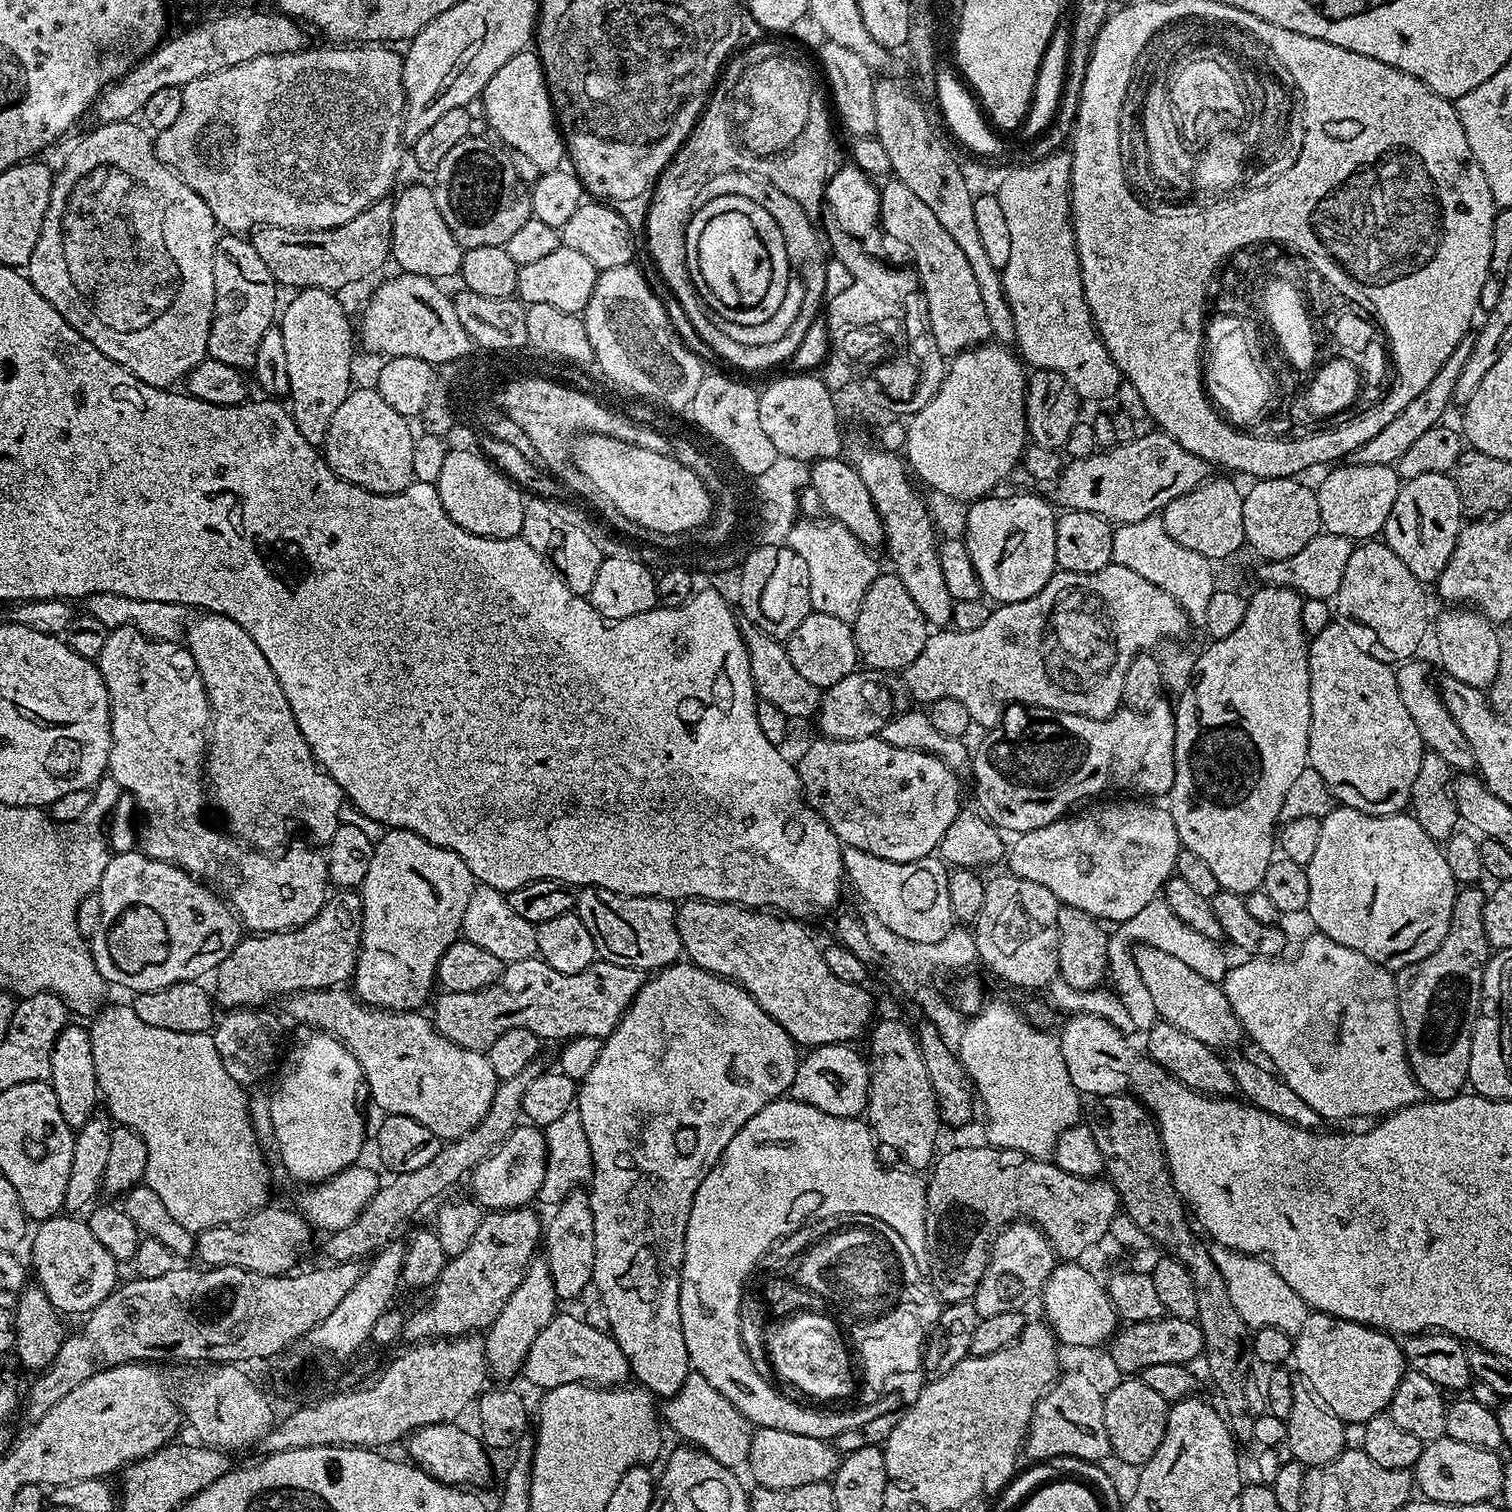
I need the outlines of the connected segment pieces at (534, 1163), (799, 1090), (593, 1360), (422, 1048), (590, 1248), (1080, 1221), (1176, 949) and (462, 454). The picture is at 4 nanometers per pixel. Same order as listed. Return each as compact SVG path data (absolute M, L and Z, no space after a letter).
M521 1123L470 1173L471 1199L481 1209L501 1212L503 1208L522 1208L537 1199L547 1168L547 1142L541 1129Z
M822 1044L796 1066L791 1099L801 1100L826 1114L859 1117L868 1107L868 1062L848 1044Z
M556 1314L534 1338L523 1363L522 1376L541 1390L549 1390L564 1383L587 1382L598 1388L620 1386L629 1379L626 1354L618 1342L603 1327L595 1328L576 1316Z
M337 986L335 988L315 988L309 992L293 992L291 996L287 997L286 1004L288 1004L288 1012L294 1019L300 1020L296 1022L303 1022L305 1025L318 1028L321 1032L329 1032L330 1035L336 1037L337 1040L343 1040L346 1047L354 1054L354 1058L358 1062L358 1066L362 1066L364 1071L364 1080L368 1084L368 1094L371 1103L377 1104L381 1108L381 1113L390 1116L405 1116L406 1118L414 1118L414 1122L422 1122L422 1126L427 1126L430 1130L434 1130L434 1134L441 1142L449 1140L459 1140L462 1134L466 1134L472 1128L478 1126L478 1122L482 1122L482 1118L486 1118L486 1110L490 1110L490 1098L494 1098L494 1090L497 1086L496 1075L493 1068L490 1067L487 1055L483 1051L474 1048L463 1048L454 1042L450 1042L450 1038L446 1038L436 1030L435 1023L431 1019L428 1020L419 1011L413 1010L411 1012L393 1012L383 1008L373 1008L365 1006L351 991L343 992L343 987Z
M575 1190L569 1193L560 1204L555 1205L555 1207L551 1209L551 1212L552 1217L546 1220L542 1228L542 1256L543 1259L547 1260L550 1266L550 1278L554 1282L554 1290L556 1291L557 1297L559 1297L561 1301L572 1300L575 1296L582 1295L587 1288L589 1291L590 1285L592 1284L592 1275L594 1274L594 1210L590 1210L590 1198L588 1197L587 1191Z
M983 1147L941 1151L931 1165L932 1177L926 1180L926 1272L944 1304L957 1304L975 1296L988 1265L992 1242L1005 1224L1019 1219L1035 1224L1048 1237L1061 1261L1076 1262L1086 1246L1109 1233L1110 1222L1121 1211L1120 1196L1107 1179L1075 1176L1044 1158L1004 1161L1005 1153L1001 1149Z
M1162 898L1149 902L1148 906L1144 906L1138 914L1121 923L1115 930L1117 938L1125 940L1128 946L1149 944L1156 946L1158 950L1166 950L1166 954L1174 954L1174 958L1186 962L1190 970L1202 974L1202 978L1207 980L1223 981L1230 967L1230 960L1224 957L1221 945L1203 934L1198 934L1195 930L1190 930L1190 926L1186 926L1186 922L1181 922L1174 914L1174 910L1170 910L1170 906L1166 906Z
M460 446L449 450L442 474L438 474L436 489L442 498L446 514L462 530L475 536L495 540L514 540L520 536L524 521L525 497L521 489L512 483L491 460L479 451L467 452Z

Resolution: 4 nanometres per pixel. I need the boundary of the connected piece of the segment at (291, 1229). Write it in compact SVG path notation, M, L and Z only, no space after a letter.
M257 1208L235 1222L205 1228L196 1236L195 1259L201 1265L221 1268L238 1266L267 1276L283 1276L297 1267L300 1255L308 1248L314 1229L299 1211L288 1208Z

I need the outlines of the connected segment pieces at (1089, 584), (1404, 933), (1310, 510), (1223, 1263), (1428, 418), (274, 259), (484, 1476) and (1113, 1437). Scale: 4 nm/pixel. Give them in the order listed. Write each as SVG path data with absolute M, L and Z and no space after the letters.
M1113 562L1093 572L1057 570L1034 598L993 607L990 618L978 630L933 631L926 646L922 646L922 654L904 669L902 684L907 695L911 699L913 696L920 706L930 705L938 698L958 698L970 710L973 725L981 724L984 730L999 725L1009 704L1105 720L1122 707L1130 662L1149 650L1156 650L1152 648L1163 640L1176 642L1188 627L1188 613L1166 590L1158 590L1154 582L1146 582L1142 574L1134 574L1126 566Z
M1334 806L1330 810L1330 814L1326 814L1320 821L1322 826L1322 835L1318 837L1318 847L1314 849L1314 858L1310 858L1310 862L1306 865L1308 869L1308 881L1310 882L1310 898L1308 899L1308 907L1306 916L1312 919L1312 928L1320 932L1326 938L1334 938L1334 942L1338 942L1338 946L1350 946L1350 950L1358 950L1358 954L1366 954L1366 958L1370 958L1375 964L1380 964L1383 968L1389 970L1399 970L1410 966L1414 962L1418 962L1422 958L1426 958L1430 954L1434 954L1434 950L1438 950L1438 946L1442 946L1442 942L1446 938L1446 934L1450 931L1450 918L1454 910L1454 898L1458 891L1458 881L1454 878L1454 874L1450 874L1450 866L1444 857L1444 849L1437 841L1430 838L1430 834L1426 834L1426 830L1422 830L1422 826L1418 826L1415 816L1411 814L1397 814L1395 816L1371 816L1362 810L1354 810L1353 808L1345 808L1343 806Z
M1274 478L1273 480L1256 480L1252 489L1244 492L1242 502L1242 526L1244 527L1244 539L1247 547L1253 548L1258 555L1264 556L1265 561L1290 558L1290 554L1298 554L1306 542L1310 542L1315 536L1320 535L1322 525L1318 514L1318 498L1315 491L1296 478Z
M1217 1247L1212 1252L1216 1265L1222 1270L1222 1276L1226 1278L1226 1290L1230 1290L1230 1302L1234 1302L1234 1310L1242 1314L1242 1322L1246 1322L1249 1329L1257 1330L1264 1327L1274 1327L1294 1338L1302 1330L1302 1322L1306 1322L1310 1311L1306 1302L1290 1290L1290 1285L1284 1281L1282 1274L1267 1259L1259 1256L1248 1256L1245 1252L1232 1252L1229 1248Z
M1472 334L1462 338L1454 354L1450 354L1450 358L1442 362L1442 370L1434 374L1434 382L1430 382L1430 386L1426 386L1426 390L1422 390L1422 394L1418 394L1418 398L1414 398L1414 402L1410 402L1410 406L1406 406L1406 410L1402 410L1402 414L1398 414L1398 418L1390 422L1390 426L1385 426L1376 437L1370 438L1366 446L1354 450L1354 454L1350 457L1351 463L1366 466L1386 466L1387 464L1394 466L1402 458L1402 454L1410 450L1410 445L1417 438L1422 438L1426 430L1437 427L1443 421L1440 419L1448 412L1448 404L1453 403L1454 382L1458 382L1458 374L1462 374L1462 366L1466 366L1466 358L1470 358L1470 350L1474 350L1474 335Z
M388 198L374 202L358 218L350 218L350 222L337 228L300 232L297 228L261 226L251 233L250 239L277 285L285 284L291 290L310 287L339 290L374 275L384 263L389 263L394 226L392 205Z
M456 1422L426 1425L412 1432L406 1440L407 1459L429 1476L433 1476L435 1480L441 1480L443 1484L453 1486L484 1484L492 1476L492 1464L488 1461L489 1449L475 1431L467 1432L459 1426L460 1424Z
M1121 1379L1120 1384L1104 1398L1106 1434L1112 1443L1115 1459L1120 1459L1124 1464L1144 1465L1154 1454L1154 1450L1158 1450L1166 1434L1169 1407L1169 1401L1162 1394L1150 1390L1150 1386L1146 1386L1143 1379Z

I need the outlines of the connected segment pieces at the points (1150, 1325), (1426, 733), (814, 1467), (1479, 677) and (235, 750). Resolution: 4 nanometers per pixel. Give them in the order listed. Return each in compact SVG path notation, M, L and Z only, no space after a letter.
M1163 1316L1156 1320L1133 1321L1124 1327L1113 1335L1108 1351L1118 1364L1120 1372L1126 1376L1143 1373L1150 1366L1156 1366L1159 1363L1188 1364L1203 1353L1204 1339L1201 1328L1193 1320Z
M1420 658L1405 660L1395 669L1396 681L1398 682L1398 694L1402 694L1402 703L1410 713L1410 718L1414 718L1414 726L1418 726L1418 734L1422 734L1422 742L1427 751L1438 754L1442 762L1446 762L1453 773L1472 772L1476 768L1474 750L1470 742L1466 742L1466 734L1458 730L1458 722L1452 720L1450 710L1440 697L1440 689L1437 681L1432 680L1426 665Z
M760 1426L752 1433L747 1471L752 1471L755 1483L762 1488L793 1488L806 1486L810 1482L831 1481L838 1467L838 1453L827 1440L806 1438L806 1434L790 1434L790 1430L778 1430L774 1426Z
M1464 606L1453 608L1456 609L1442 613L1434 622L1434 636L1436 632L1438 656L1444 666L1443 671L1445 675L1466 682L1467 685L1487 689L1498 674L1501 635L1498 630L1494 630L1495 625L1483 613Z
M204 612L197 616L200 616L197 620L187 621L186 647L202 674L212 708L206 784L211 795L212 792L216 795L221 814L228 819L227 831L249 848L266 853L283 849L295 832L305 832L313 845L327 846L340 825L340 809L346 804L343 790L321 769L310 746L306 746L306 738L302 738L298 722L294 722L290 702L286 702L286 694L282 694L274 670L270 670L270 662L266 662L262 650L258 650L258 642L254 642L238 622L222 614Z

